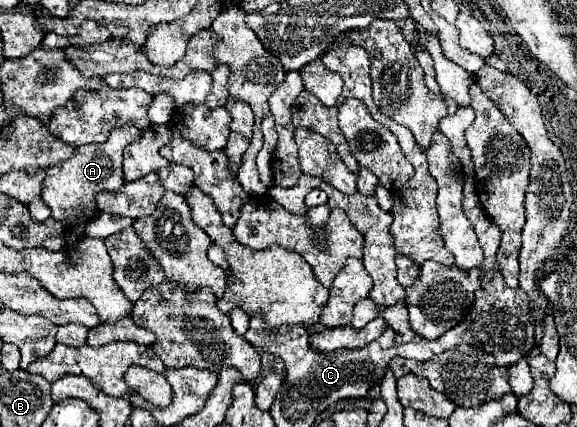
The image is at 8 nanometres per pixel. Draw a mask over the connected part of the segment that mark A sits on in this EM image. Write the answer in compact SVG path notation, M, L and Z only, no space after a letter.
M126 122L124 126L114 126L108 134L108 140L102 144L86 144L74 150L74 156L50 166L46 170L46 180L42 186L42 200L52 210L54 220L62 220L68 224L76 222L88 222L96 216L96 196L102 192L118 192L124 184L124 172L122 172L122 150L138 140L142 136L142 130Z

